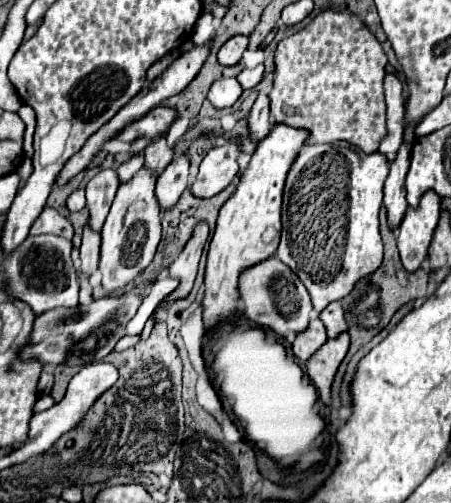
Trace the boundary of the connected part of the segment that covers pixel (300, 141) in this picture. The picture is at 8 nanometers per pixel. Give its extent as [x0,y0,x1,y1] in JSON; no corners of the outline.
[201,125,307,333]

